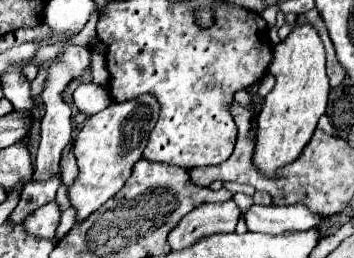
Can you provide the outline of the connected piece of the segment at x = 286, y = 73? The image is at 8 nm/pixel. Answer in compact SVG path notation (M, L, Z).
M308 24L294 28L282 44L274 46L274 64L270 64L270 74L276 76L276 86L264 98L264 106L258 116L252 164L262 176L274 180L282 166L292 164L302 154L316 130L318 118L326 110L330 86L324 70L324 46L318 32Z

